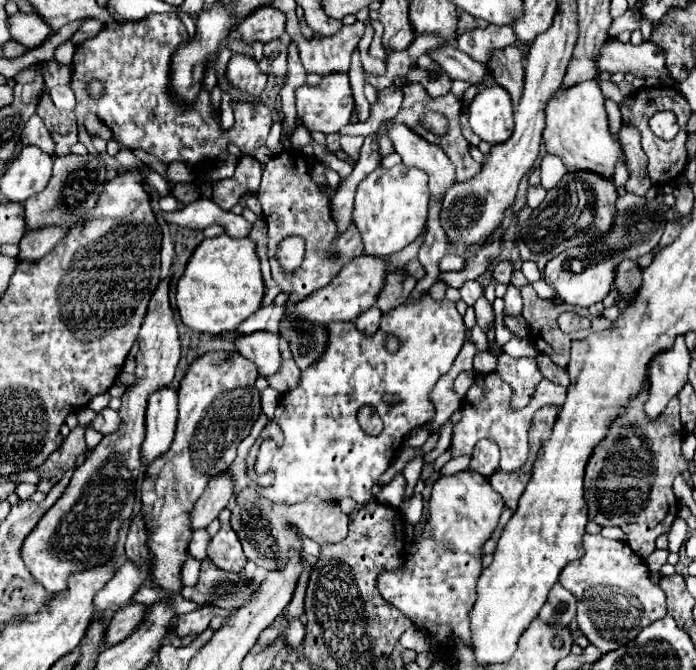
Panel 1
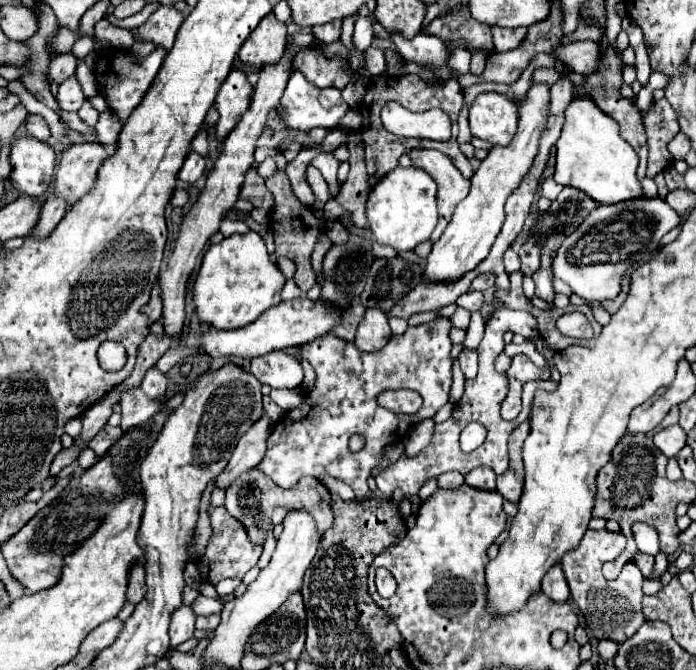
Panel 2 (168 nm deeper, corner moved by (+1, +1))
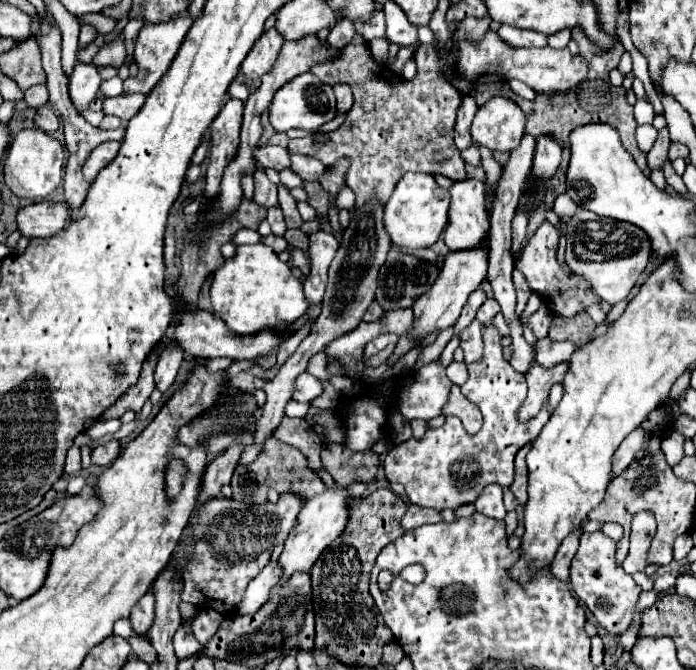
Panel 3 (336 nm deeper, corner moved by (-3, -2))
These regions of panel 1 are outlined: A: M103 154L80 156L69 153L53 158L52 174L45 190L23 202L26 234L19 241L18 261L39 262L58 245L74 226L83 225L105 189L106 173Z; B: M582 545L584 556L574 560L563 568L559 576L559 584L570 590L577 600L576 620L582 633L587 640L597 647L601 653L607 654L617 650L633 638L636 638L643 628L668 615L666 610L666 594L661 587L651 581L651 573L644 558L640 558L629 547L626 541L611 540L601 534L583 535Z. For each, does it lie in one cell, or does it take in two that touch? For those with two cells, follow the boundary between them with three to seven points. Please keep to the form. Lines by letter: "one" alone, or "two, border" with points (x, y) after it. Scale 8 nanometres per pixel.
A: two, border (26, 231), (32, 228), (58, 226), (66, 232)
B: one

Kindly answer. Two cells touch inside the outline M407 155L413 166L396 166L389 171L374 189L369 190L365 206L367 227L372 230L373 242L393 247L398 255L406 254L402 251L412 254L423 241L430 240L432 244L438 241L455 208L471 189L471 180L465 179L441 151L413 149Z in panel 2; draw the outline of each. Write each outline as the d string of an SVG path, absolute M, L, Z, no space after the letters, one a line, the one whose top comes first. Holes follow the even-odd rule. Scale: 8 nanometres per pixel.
M413 149L407 155L411 158L413 166L424 169L430 177L434 178L438 186L439 221L432 236L430 236L430 241L433 244L446 230L455 208L468 196L471 189L471 180L465 179L460 171L454 167L451 159L447 158L441 151Z
M396 166L389 171L374 189L369 190L366 200L367 227L372 230L373 242L393 247L402 255L406 254L402 251L412 254L418 244L429 241L439 221L437 192L434 178L422 168Z

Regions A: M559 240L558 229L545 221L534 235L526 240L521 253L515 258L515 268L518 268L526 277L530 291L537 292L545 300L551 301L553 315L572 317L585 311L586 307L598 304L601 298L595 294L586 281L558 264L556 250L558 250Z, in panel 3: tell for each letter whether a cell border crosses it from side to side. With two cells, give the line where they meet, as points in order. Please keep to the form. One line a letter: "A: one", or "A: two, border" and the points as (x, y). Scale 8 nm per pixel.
A: one

